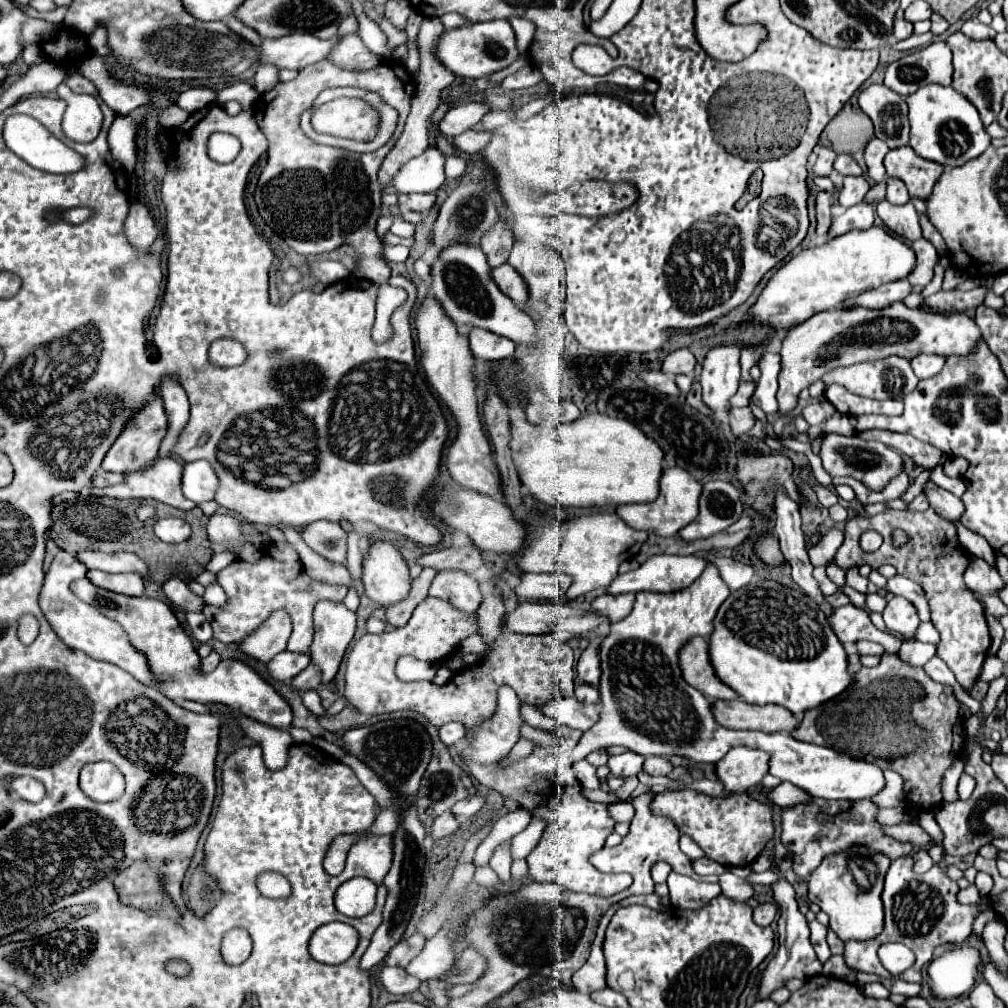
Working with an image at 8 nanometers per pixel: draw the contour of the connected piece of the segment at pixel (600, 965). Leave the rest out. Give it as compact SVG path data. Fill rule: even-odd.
M606 919L606 925L598 927L596 939L592 943L592 953L588 961L572 975L572 985L580 993L594 993L606 987L606 973L604 973L604 955L602 955L602 943L604 943L604 931L608 927L610 919Z

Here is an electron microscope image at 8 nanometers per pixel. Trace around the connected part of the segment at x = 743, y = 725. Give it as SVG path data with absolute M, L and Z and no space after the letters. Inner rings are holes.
M742 699L714 701L712 713L714 713L714 719L728 729L758 729L758 731L764 731L764 733L776 733L776 731L782 731L782 729L792 731L798 725L794 715L780 705L750 705L750 703L744 703Z

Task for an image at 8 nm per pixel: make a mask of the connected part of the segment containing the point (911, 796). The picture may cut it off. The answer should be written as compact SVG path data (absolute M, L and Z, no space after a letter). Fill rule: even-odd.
M882 655L880 665L874 669L862 669L848 691L840 693L836 699L822 703L820 707L808 709L800 725L792 731L794 739L816 743L828 749L844 751L850 757L866 759L876 763L880 769L894 769L904 773L904 795L908 799L908 807L912 811L924 811L942 803L942 775L954 761L958 753L964 751L966 731L962 725L962 717L958 713L958 701L952 693L952 687L932 681L924 669L914 669L902 663L896 655Z

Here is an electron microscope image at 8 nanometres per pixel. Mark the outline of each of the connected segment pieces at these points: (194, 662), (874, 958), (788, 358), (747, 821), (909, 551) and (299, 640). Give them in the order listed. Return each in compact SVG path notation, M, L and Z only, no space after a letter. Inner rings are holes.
M86 577L78 579L70 585L72 593L88 605L102 609L102 613L122 625L128 633L132 647L140 651L148 659L148 669L156 679L156 689L164 693L168 699L190 699L204 705L220 703L230 707L232 711L256 719L260 723L286 729L292 723L292 709L286 699L268 683L264 681L252 667L238 659L222 659L222 663L212 671L200 671L200 657L194 651L190 637L180 627L178 619L174 617L172 609L160 601L150 597L124 597L120 593L110 593L106 589L94 587Z
M898 857L892 861L888 875L884 879L884 891L882 891L882 901L884 901L884 931L866 943L858 941L848 941L844 959L848 967L854 967L864 973L876 973L880 977L890 977L890 971L886 971L878 959L878 947L882 943L904 943L908 949L914 951L916 963L900 973L900 979L920 983L922 981L922 967L932 959L932 953L938 945L944 943L960 943L958 937L968 937L972 933L972 925L976 917L982 913L982 903L972 903L964 905L958 903L958 885L948 879L940 867L932 867L924 875L916 875L912 871L912 857ZM860 947L868 947L868 951L860 951Z
M902 301L892 303L888 307L882 307L882 311L872 311L868 307L836 307L828 311L820 311L812 315L812 319L800 323L798 327L792 327L792 331L786 333L780 349L782 357L782 371L778 375L778 413L782 417L790 415L798 405L798 393L806 387L810 387L814 381L822 379L828 371L836 367L848 367L862 361L872 359L884 359L890 355L900 355L904 359L912 359L920 353L938 353L938 355L966 355L972 351L976 341L980 339L980 329L974 323L974 319L968 313L940 313L924 307L910 309Z
M680 789L656 795L652 807L654 811L674 819L676 827L690 835L708 859L724 867L750 867L774 833L772 809L748 793L718 799L694 789Z
M934 509L928 511L886 511L882 515L866 517L866 515L856 515L846 521L844 525L844 543L838 549L834 563L848 571L852 567L860 567L868 563L872 569L878 569L882 565L892 565L896 567L898 575L908 577L922 585L926 599L932 609L932 623L940 633L940 643L938 643L938 657L952 669L956 675L958 683L964 689L972 689L974 683L978 681L982 663L986 659L986 651L990 647L990 635L988 635L988 625L984 617L982 605L972 597L972 591L964 585L962 573L968 565L968 559L964 557L964 551L958 543L956 527L948 523L946 519L938 517ZM866 529L874 529L884 537L884 543L878 551L866 553L860 549L860 535ZM896 529L902 529L908 535L908 543L902 547L892 545L892 533Z
M288 541L270 543L270 549L264 549L260 561L256 563L246 563L240 559L234 561L232 565L218 573L218 583L228 595L228 605L226 607L206 605L202 611L214 629L214 639L222 643L240 643L248 635L252 635L272 615L272 611L282 609L290 615L294 623L294 631L288 641L288 651L302 653L310 649L310 641L314 635L312 609L316 601L320 599L342 601L348 591L346 585L328 585L308 577L298 557L298 551Z

